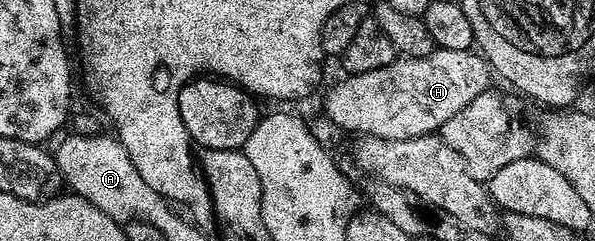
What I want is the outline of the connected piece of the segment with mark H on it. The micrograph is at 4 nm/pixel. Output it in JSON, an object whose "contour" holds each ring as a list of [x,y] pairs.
{"contour":[[[436,47],[424,57],[396,56],[393,63],[377,67],[377,71],[361,71],[342,78],[327,93],[323,101],[322,112],[336,127],[336,130],[348,129],[351,135],[380,137],[381,139],[417,139],[421,135],[438,134],[461,107],[469,107],[477,95],[492,88],[493,70],[483,54],[474,48],[465,51],[449,51]]]}

